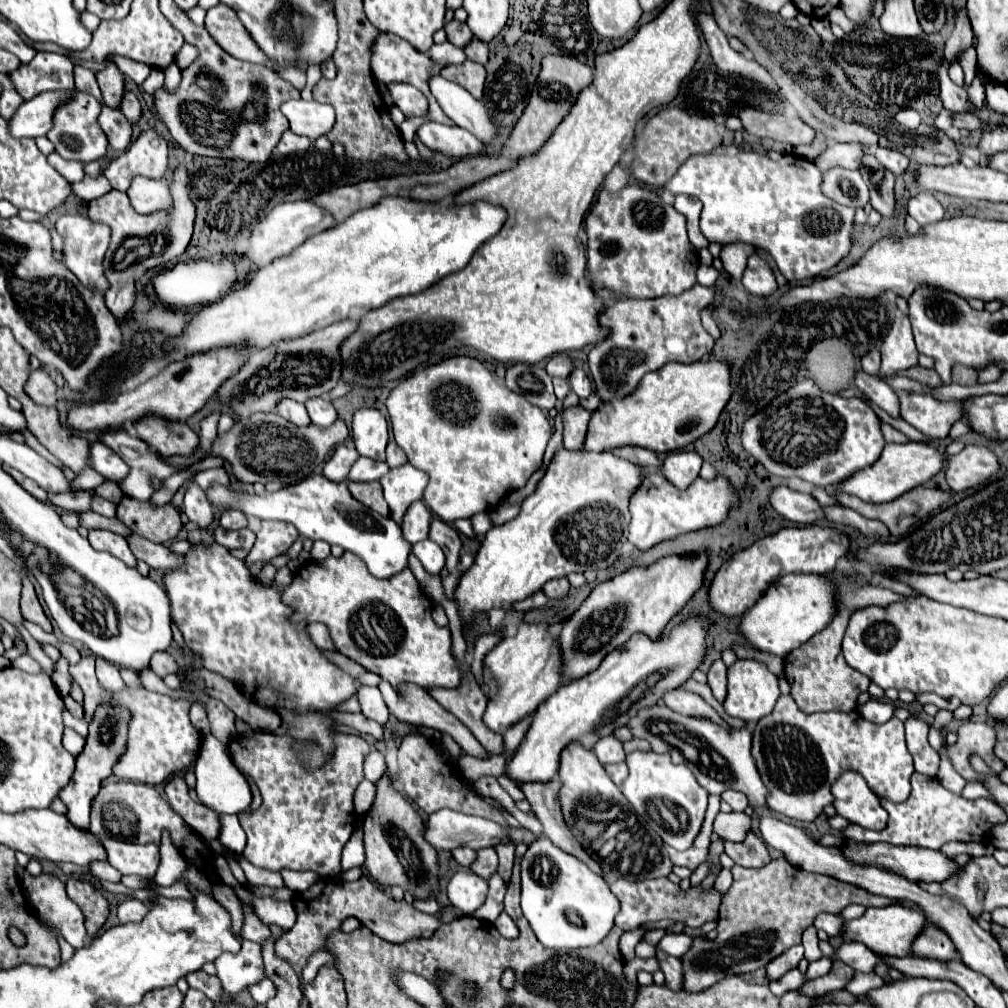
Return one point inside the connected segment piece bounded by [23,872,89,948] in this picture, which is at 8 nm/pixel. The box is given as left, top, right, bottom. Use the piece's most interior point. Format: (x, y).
(46, 895)

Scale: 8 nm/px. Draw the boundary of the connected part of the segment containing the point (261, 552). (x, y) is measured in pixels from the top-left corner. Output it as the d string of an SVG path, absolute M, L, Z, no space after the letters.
M261 522L261 530L257 532L257 542L247 554L245 566L251 568L257 562L269 562L275 556L285 554L297 538L299 538L299 532L293 524Z

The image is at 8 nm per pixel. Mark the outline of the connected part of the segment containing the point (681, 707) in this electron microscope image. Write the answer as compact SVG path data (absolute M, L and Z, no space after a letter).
M669 690L665 696L663 696L665 704L683 714L683 716L693 716L693 718L711 718L711 722L719 722L719 726L727 726L729 724L699 696L699 694L693 694L693 692L687 692L687 690Z

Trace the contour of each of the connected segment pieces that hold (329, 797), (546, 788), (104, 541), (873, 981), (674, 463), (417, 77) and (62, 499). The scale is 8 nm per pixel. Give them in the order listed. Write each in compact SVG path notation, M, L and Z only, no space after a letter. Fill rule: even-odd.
M253 732L253 736L233 736L227 744L229 756L233 764L251 780L255 780L263 804L257 810L245 810L239 816L239 822L247 834L247 846L243 850L243 858L257 868L265 870L313 870L319 872L321 878L333 878L341 872L341 850L353 832L353 794L363 780L363 758L371 752L369 744L353 734L335 734L335 750L331 758L319 768L307 770L301 764L297 750L293 748L295 738L291 736L277 736L271 732Z
M551 780L547 784L521 784L521 790L527 796L527 802L531 804L537 820L543 824L543 834L561 850L573 854L575 858L583 860L591 870L603 876L601 868L591 864L591 856L575 842L573 834L567 830L567 824L563 822L563 812L559 810L559 780Z
M91 530L89 532L89 542L95 550L105 550L113 556L117 556L119 560L123 560L127 566L135 566L137 560L133 558L131 554L131 548L127 544L127 540L115 532L109 532L109 530Z
M853 972L853 978L851 978L851 982L845 986L851 994L855 994L855 996L863 996L863 994L867 994L869 990L873 990L873 988L879 988L879 986L883 986L883 978L879 976L879 974L875 974L875 972L867 972L867 974L863 974L863 972Z
M685 450L671 452L667 454L661 472L669 482L673 482L683 490L699 476L701 464L703 464L703 458L697 452L685 452Z
M381 32L373 44L373 58L371 58L371 70L375 74L377 80L381 80L383 84L391 84L391 82L405 82L405 84L411 84L411 86L417 86L427 98L429 98L429 112L426 117L406 117L405 120L398 126L401 133L401 137L405 141L413 141L416 130L425 122L439 122L439 124L447 124L447 126L453 126L453 122L443 114L441 108L437 108L437 100L433 98L427 82L433 78L433 76L439 76L439 70L443 70L443 66L449 66L449 64L463 64L467 58L465 58L465 52L461 48L455 48L451 46L449 42L443 42L443 44L433 44L431 50L427 50L427 54L415 50L411 44L407 44L407 40L399 38L397 34L385 34Z
M73 490L73 492L65 492L65 494L49 494L49 502L63 508L63 510L69 510L69 512L85 512L89 510L91 506L91 500L93 500L93 490Z

